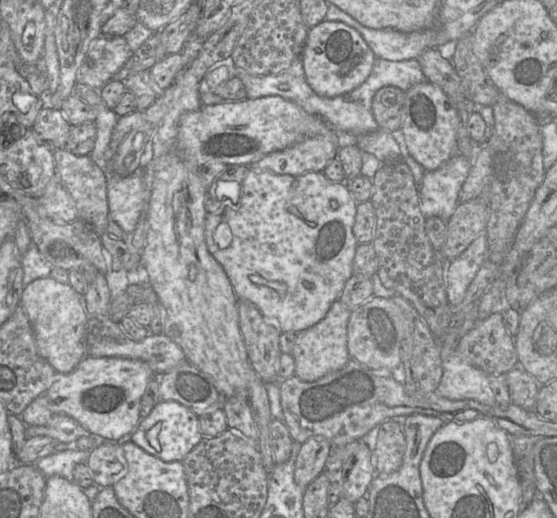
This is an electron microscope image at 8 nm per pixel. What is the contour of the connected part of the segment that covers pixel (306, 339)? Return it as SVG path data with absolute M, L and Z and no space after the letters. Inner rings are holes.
M339 299L334 301L325 317L315 325L296 333L291 355L295 361L295 376L313 382L326 374L343 368L351 359L347 348L347 324L351 315Z

